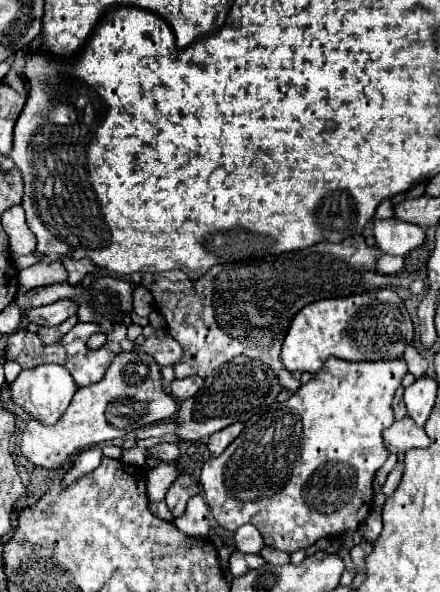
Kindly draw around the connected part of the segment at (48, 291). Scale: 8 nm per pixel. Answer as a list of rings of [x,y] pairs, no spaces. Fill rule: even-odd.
[[[98,276],[92,280],[92,284],[86,288],[82,284],[78,286],[70,286],[68,282],[62,282],[62,284],[50,284],[46,288],[38,288],[38,290],[32,290],[32,292],[20,292],[18,290],[18,298],[16,298],[16,304],[24,310],[26,306],[44,306],[44,304],[52,304],[52,302],[58,302],[58,300],[74,300],[78,304],[78,320],[82,322],[94,322],[100,326],[100,332],[106,334],[106,330],[114,328],[116,324],[122,324],[124,322],[124,316],[126,314],[132,314],[132,300],[134,300],[134,290],[132,290],[132,284],[130,282],[124,282],[124,280],[116,280],[112,276]]]

